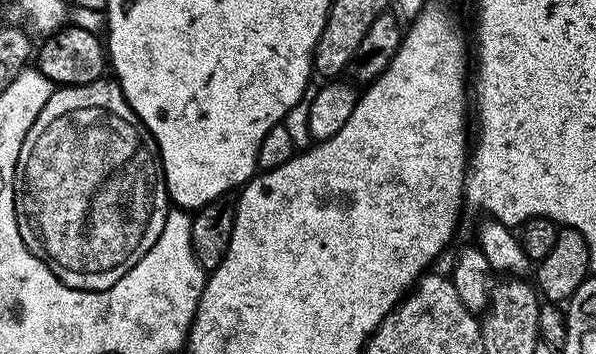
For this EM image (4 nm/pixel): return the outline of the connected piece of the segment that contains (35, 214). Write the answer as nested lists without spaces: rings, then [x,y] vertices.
[[[108,80],[93,81],[91,85],[70,85],[53,91],[46,107],[42,107],[38,119],[34,119],[30,131],[26,131],[22,151],[18,151],[16,160],[18,231],[29,251],[38,259],[42,259],[42,263],[50,267],[50,271],[59,281],[66,283],[72,289],[108,289],[114,283],[118,283],[118,279],[122,279],[122,275],[126,275],[126,271],[130,271],[130,267],[134,267],[134,263],[138,263],[138,259],[142,259],[146,251],[154,247],[158,235],[162,235],[162,227],[170,212],[168,184],[164,182],[164,168],[160,165],[156,143],[138,115],[124,100],[123,91],[117,82]]]

